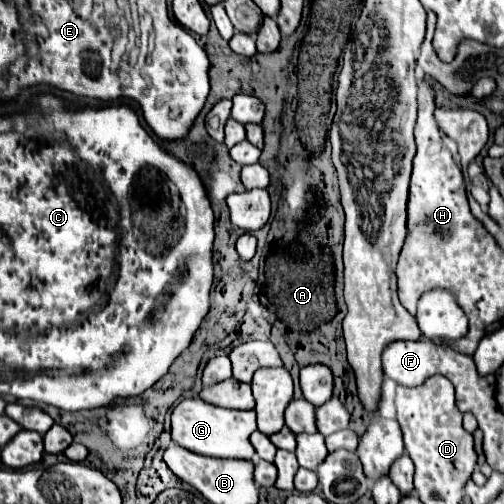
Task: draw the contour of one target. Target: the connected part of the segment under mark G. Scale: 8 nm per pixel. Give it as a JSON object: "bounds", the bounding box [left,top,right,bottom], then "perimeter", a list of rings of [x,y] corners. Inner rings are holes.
{"bounds":[171,397,257,459],"perimeter":[[[199,397],[183,399],[171,415],[171,437],[177,445],[215,459],[251,459],[255,455],[253,445],[249,443],[249,435],[257,429],[255,411],[233,411],[215,407],[211,403],[201,401]]]}

